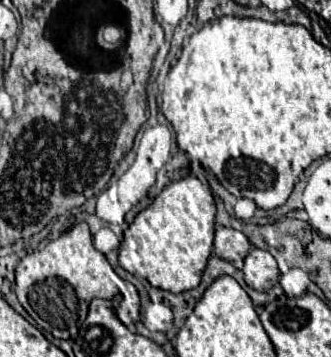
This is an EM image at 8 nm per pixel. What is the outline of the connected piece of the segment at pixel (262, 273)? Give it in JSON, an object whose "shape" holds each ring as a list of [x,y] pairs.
{"shape":[[[252,247],[250,255],[246,255],[242,273],[244,273],[246,285],[250,285],[256,291],[272,289],[280,277],[276,259],[268,251],[256,249],[256,247]]]}

